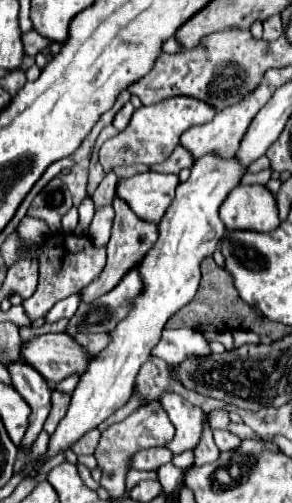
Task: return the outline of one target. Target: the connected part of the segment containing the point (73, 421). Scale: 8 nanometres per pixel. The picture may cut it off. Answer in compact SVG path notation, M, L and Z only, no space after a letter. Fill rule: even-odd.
M205 155L193 165L191 177L177 187L177 195L171 207L157 223L159 239L139 265L143 291L133 301L129 315L121 319L113 331L109 331L109 345L99 351L95 359L91 359L87 373L81 377L77 389L73 391L67 415L51 435L49 451L45 453L47 457L69 449L71 443L81 439L89 429L95 429L101 421L105 421L111 413L129 401L133 395L135 377L141 365L151 357L151 349L159 343L167 319L171 319L175 311L179 311L195 297L201 277L199 263L203 257L213 255L219 239L227 231L219 219L219 207L231 189L239 185L243 173L245 167L239 165L237 159L215 159L215 155Z

